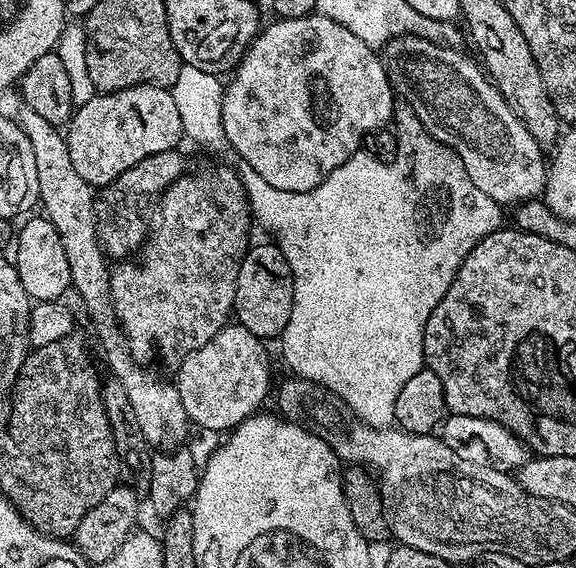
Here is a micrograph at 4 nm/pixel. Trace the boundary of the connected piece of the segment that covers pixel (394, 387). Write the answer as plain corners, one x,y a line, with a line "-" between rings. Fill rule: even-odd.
413,119
410,125
396,126
395,132
399,138
399,151
393,161
380,161
375,159
367,151
358,151
348,157
335,171
323,179
313,189
302,193
295,191
279,191
279,187
271,187
259,171
255,171
244,163
236,166
241,181
245,184
245,195
249,199
249,208
252,216
266,229
273,233
272,240
283,251
287,263
291,267
293,276
293,302
291,303
291,319
287,319
287,327
281,333
281,357
285,365
290,369
290,374
296,375
300,380
308,381
330,394
338,393
349,404
352,416
365,425
376,429
387,429
394,424
395,399
399,399
399,391
403,391
403,383
411,379
425,365
424,357
424,328
427,327
427,319
431,319
431,311
443,299
447,287
451,287
453,276
459,271
465,256
481,242
488,233
502,228
502,206
495,199
483,195
479,187
475,187
466,175
463,163
454,149
448,149
440,145
431,134
421,126
421,122

